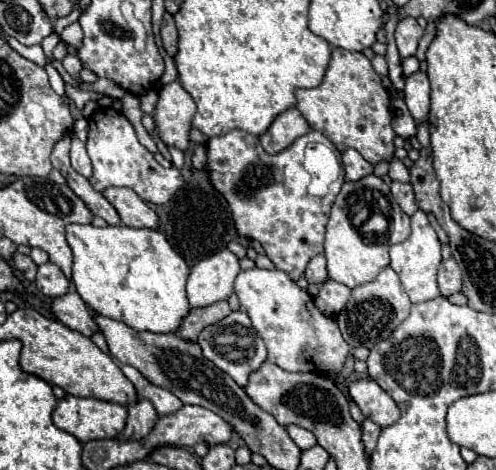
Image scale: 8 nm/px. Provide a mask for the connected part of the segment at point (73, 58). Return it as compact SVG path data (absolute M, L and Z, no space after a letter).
M67 54L65 60L63 60L63 66L65 66L65 70L67 70L73 78L79 80L79 70L83 68L83 64L81 64L81 60L79 60L77 54Z

